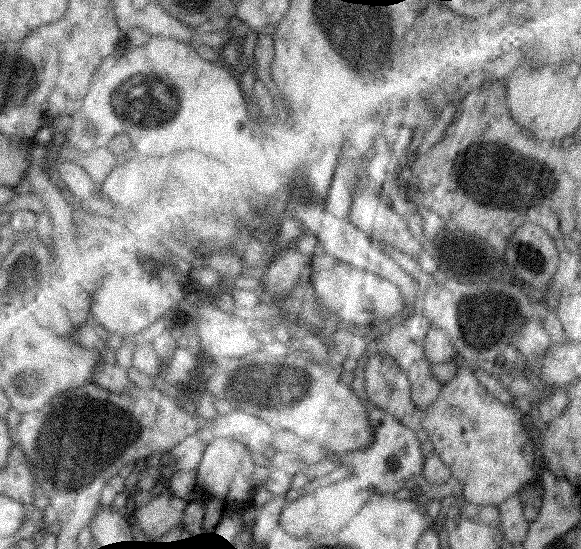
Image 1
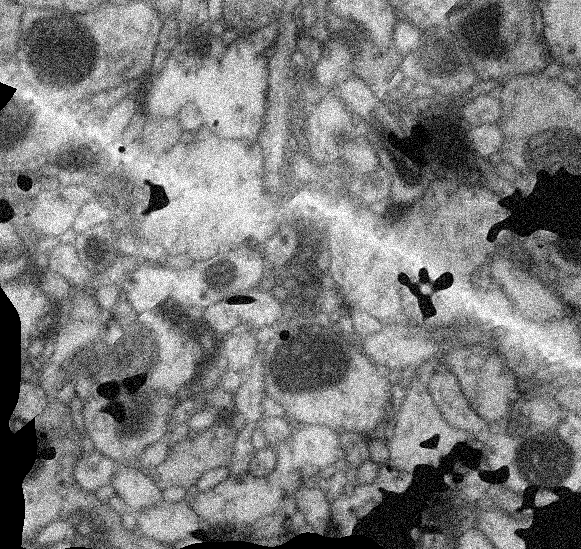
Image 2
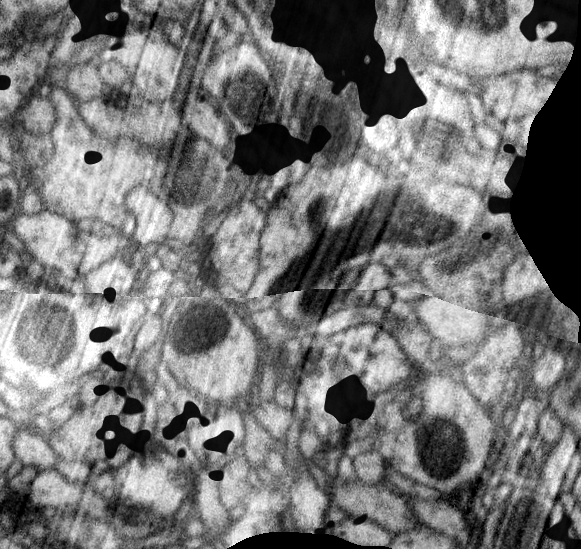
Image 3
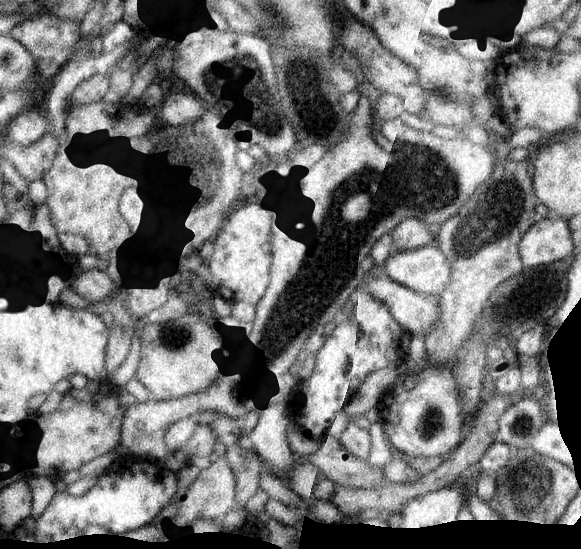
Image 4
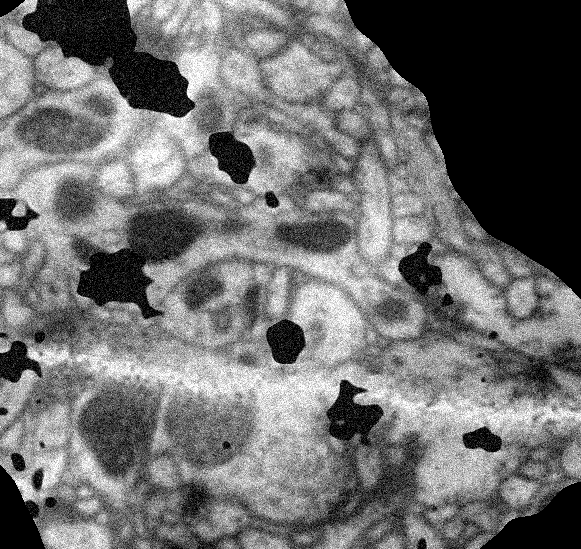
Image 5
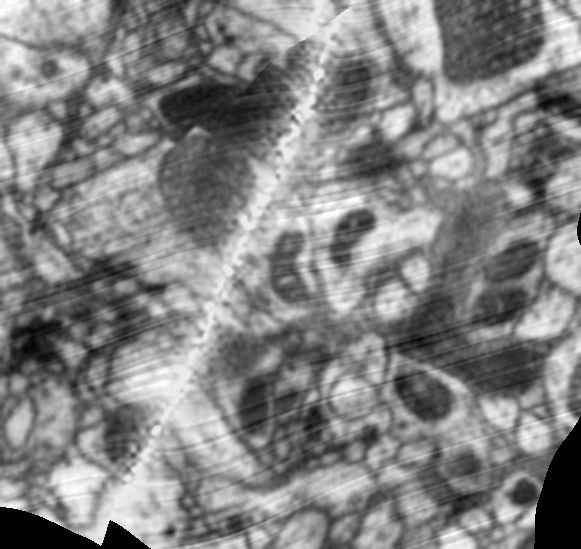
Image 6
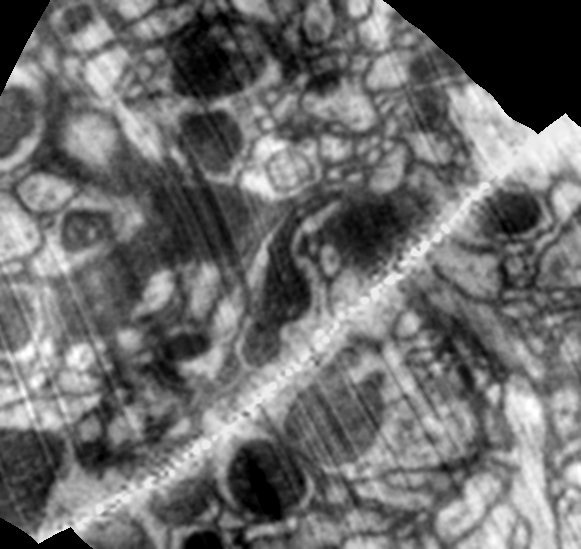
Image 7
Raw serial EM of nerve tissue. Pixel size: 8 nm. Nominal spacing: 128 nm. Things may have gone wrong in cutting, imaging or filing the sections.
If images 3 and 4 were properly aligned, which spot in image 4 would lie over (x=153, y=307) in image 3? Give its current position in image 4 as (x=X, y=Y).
(x=121, y=320)

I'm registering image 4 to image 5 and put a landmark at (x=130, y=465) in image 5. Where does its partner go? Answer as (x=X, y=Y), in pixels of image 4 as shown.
(x=181, y=76)

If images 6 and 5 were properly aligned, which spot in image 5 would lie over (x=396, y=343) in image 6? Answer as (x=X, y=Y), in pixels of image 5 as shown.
(x=182, y=154)

